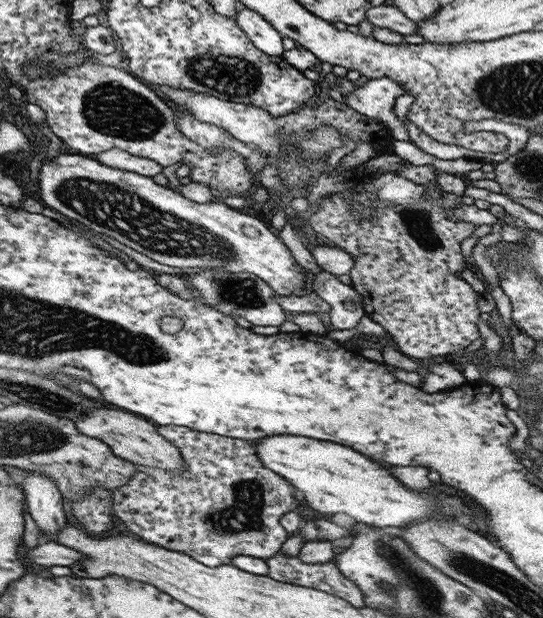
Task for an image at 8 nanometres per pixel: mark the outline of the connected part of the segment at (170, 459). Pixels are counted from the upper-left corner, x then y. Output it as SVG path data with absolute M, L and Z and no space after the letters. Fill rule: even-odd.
M90 408L75 420L74 428L84 436L96 438L96 440L103 442L110 448L110 452L114 456L132 464L140 463L140 465L160 468L164 471L170 471L170 473L178 473L178 475L184 473L184 462L182 462L178 448L174 448L170 442L164 440L162 436L158 436L152 423L131 413L106 408Z

